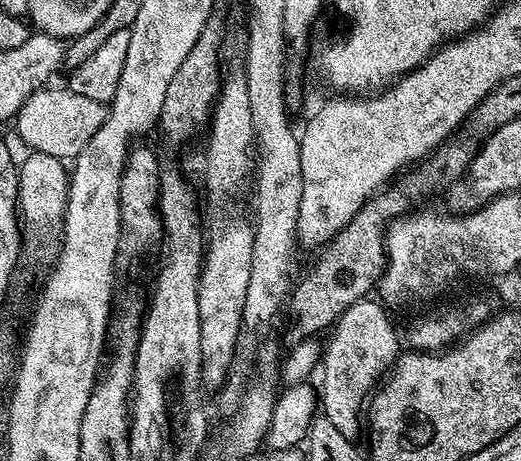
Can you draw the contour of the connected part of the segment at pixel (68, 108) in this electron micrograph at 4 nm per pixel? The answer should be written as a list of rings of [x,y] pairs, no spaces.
[[[69,87],[50,88],[38,89],[23,103],[16,118],[18,137],[27,145],[27,150],[59,159],[73,159],[88,147],[92,135],[104,127],[108,109],[103,102],[87,99]]]

